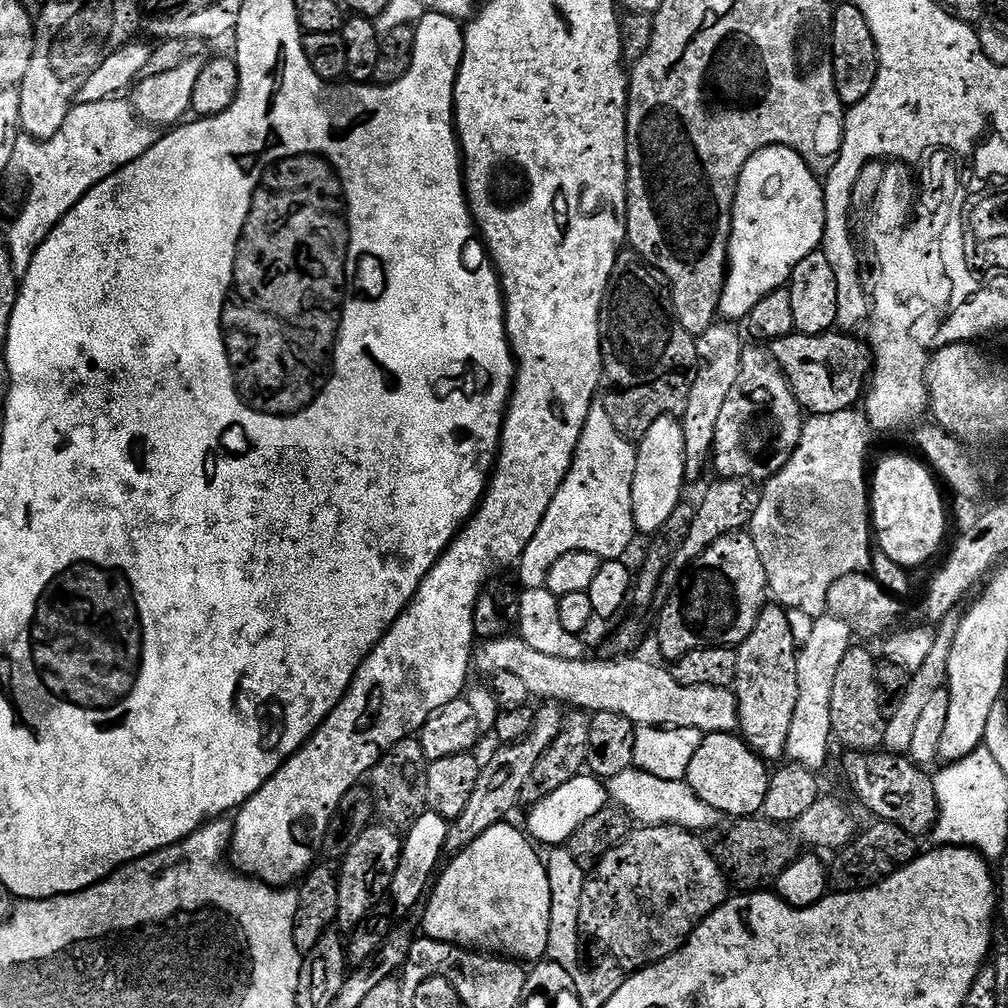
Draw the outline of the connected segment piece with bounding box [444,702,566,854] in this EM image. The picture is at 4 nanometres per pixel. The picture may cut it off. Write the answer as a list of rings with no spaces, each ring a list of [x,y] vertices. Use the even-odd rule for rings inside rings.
[[[555,702],[541,703],[536,708],[534,726],[530,726],[530,734],[526,734],[526,738],[518,744],[497,747],[497,752],[488,761],[486,759],[483,761],[478,774],[478,783],[474,785],[474,794],[470,794],[470,803],[466,806],[466,810],[462,810],[459,818],[448,825],[445,853],[461,852],[466,846],[470,846],[470,842],[474,842],[486,830],[490,830],[490,826],[503,824],[506,818],[511,817],[508,815],[520,804],[522,782],[530,778],[538,758],[542,758],[550,742],[554,742],[554,738],[564,724],[565,715],[565,709],[561,705]]]

